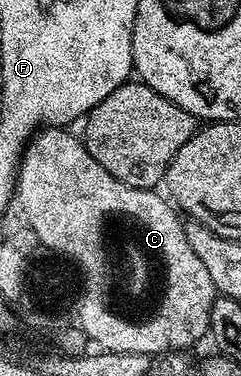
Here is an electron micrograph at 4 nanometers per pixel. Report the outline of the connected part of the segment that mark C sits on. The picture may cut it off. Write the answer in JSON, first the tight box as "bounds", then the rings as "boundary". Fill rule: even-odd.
{"bounds":[17,128,217,356],"boundary":[[[43,128],[28,142],[23,157],[19,159],[17,206],[19,202],[19,210],[22,214],[31,215],[31,221],[35,223],[35,228],[39,230],[39,234],[42,234],[42,238],[59,250],[69,250],[69,254],[75,256],[81,262],[83,270],[87,272],[85,288],[82,290],[83,296],[81,296],[79,308],[77,308],[79,320],[75,323],[76,331],[97,344],[98,349],[115,355],[161,354],[160,356],[163,356],[168,352],[185,351],[183,349],[186,346],[193,345],[203,333],[205,335],[208,333],[211,325],[211,309],[215,303],[217,291],[213,280],[209,280],[209,272],[205,268],[205,264],[201,264],[201,256],[197,256],[197,252],[193,252],[193,248],[189,248],[187,231],[184,223],[182,221],[179,223],[178,216],[180,217],[180,215],[177,213],[176,207],[166,197],[163,199],[159,195],[158,189],[133,188],[129,184],[114,178],[105,168],[101,168],[101,164],[97,164],[97,160],[93,160],[93,156],[88,152],[87,147],[76,135],[74,138],[70,134],[71,132],[67,128]]]}

